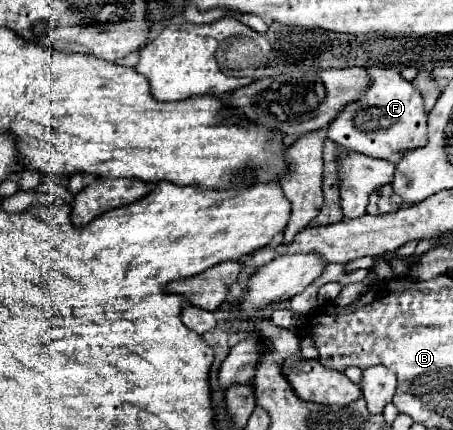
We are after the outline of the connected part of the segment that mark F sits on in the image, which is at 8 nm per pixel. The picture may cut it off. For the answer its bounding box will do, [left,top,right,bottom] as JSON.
[327,66,427,162]

